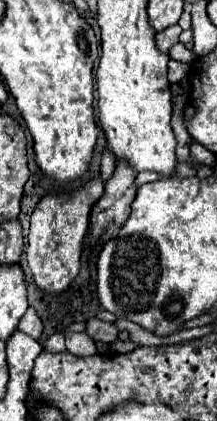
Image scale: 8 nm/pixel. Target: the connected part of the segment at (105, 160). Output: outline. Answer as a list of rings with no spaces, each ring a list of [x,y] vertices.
[[[104,147],[101,157],[101,177],[106,183],[113,175],[115,168],[115,160],[113,154],[107,150],[107,147]]]

